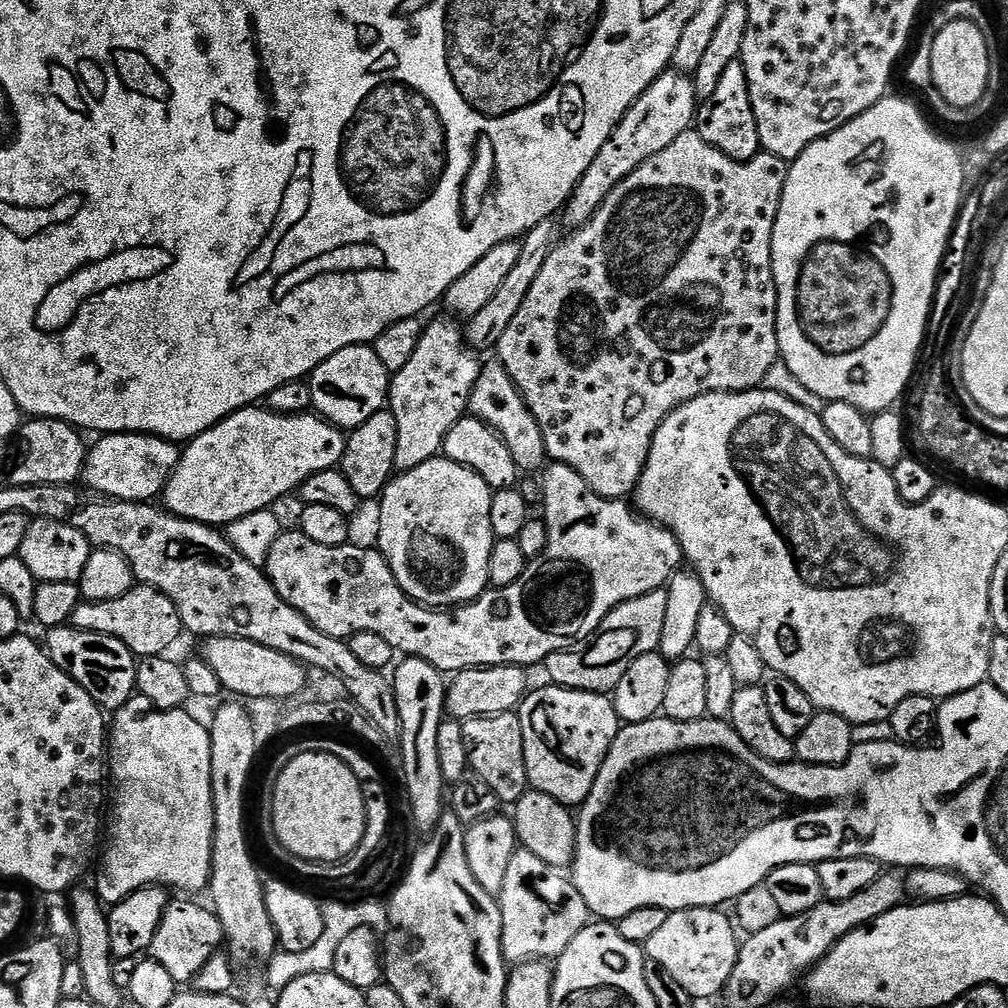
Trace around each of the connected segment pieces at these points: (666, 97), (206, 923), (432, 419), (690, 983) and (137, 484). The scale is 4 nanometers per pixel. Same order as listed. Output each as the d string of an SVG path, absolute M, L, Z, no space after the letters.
M665 70L637 98L634 106L626 110L622 122L618 122L618 126L610 134L606 146L598 150L598 158L590 162L590 170L586 170L562 212L562 217L564 216L565 222L570 226L569 229L581 228L600 209L602 202L606 202L610 190L614 190L618 182L634 174L634 170L638 170L642 162L654 158L654 154L662 154L662 150L666 150L666 146L670 146L674 138L689 131L693 127L697 107L698 101L691 75Z
M169 903L164 912L164 921L154 934L154 942L150 949L151 959L166 966L167 973L177 982L177 985L187 985L210 962L210 958L221 947L224 931L215 911L211 907L203 908L200 904Z
M443 319L436 320L433 324L425 323L418 350L414 350L410 362L406 362L402 370L394 373L388 386L387 407L394 414L394 422L398 426L398 446L394 454L397 473L414 470L414 466L422 466L422 462L430 462L441 455L444 436L450 434L452 427L469 411L468 403L472 397L474 382L478 382L481 357L466 343L465 329L455 319Z
M687 908L670 912L665 924L648 939L647 959L659 962L697 1002L719 997L736 965L741 941L729 913L720 908Z
M114 432L99 437L96 445L88 448L88 456L84 459L82 473L83 483L93 488L93 493L110 500L131 500L133 502L152 502L163 493L180 460L181 449L173 441L164 440L161 436L149 436L142 432Z

